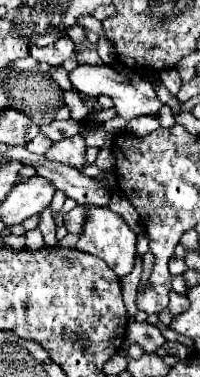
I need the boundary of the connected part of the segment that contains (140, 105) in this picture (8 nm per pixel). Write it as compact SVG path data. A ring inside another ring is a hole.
M78 63L76 69L72 69L70 73L70 81L72 85L84 93L84 95L90 95L90 97L98 97L98 95L108 95L112 101L114 101L114 107L116 107L116 117L106 121L104 123L104 129L112 135L124 131L126 127L126 121L130 121L132 117L140 117L140 115L150 115L150 113L156 113L162 103L156 95L154 85L148 83L146 77L136 77L136 79L126 79L124 75L120 75L118 71L114 71L112 67L108 65L100 65L100 67L92 67L92 65L82 65Z

